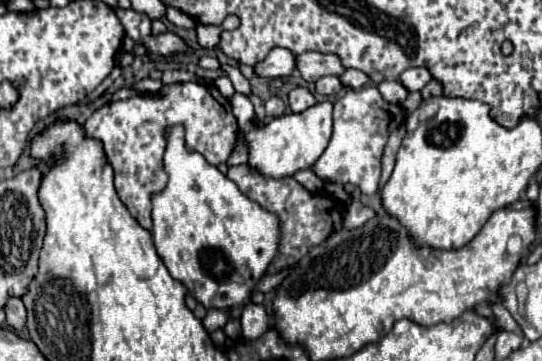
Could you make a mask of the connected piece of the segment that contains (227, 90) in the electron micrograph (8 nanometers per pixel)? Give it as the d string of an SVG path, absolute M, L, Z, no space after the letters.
M220 76L214 81L214 85L221 92L221 94L226 98L231 98L236 92L232 82L227 76Z

